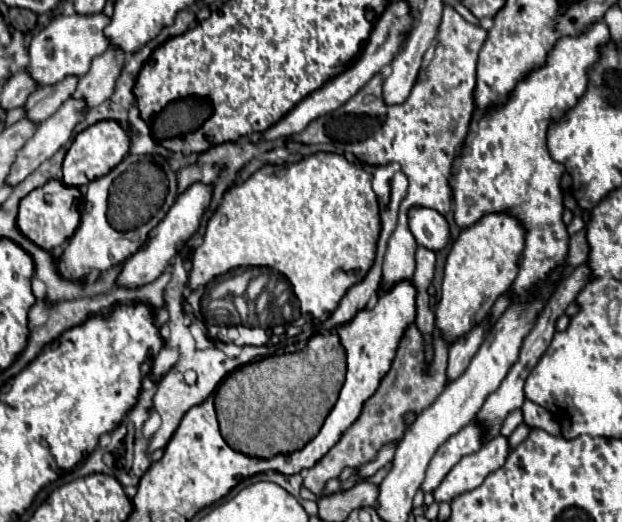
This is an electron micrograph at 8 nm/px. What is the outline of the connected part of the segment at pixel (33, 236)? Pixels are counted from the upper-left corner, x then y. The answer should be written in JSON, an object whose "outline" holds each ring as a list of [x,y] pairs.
{"outline":[[[56,178],[48,180],[44,186],[32,190],[26,198],[22,198],[20,212],[18,212],[18,228],[34,244],[38,244],[46,250],[52,250],[52,248],[60,246],[64,240],[68,240],[74,234],[74,230],[78,228],[80,202],[82,202],[80,188],[66,186],[62,180],[56,180]]]}

